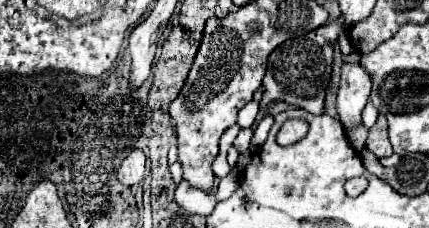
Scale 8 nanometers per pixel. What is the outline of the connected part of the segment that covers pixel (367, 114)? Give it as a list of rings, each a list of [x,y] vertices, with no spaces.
[[[368,102],[366,108],[362,110],[362,122],[364,122],[364,126],[372,128],[374,122],[376,122],[376,118],[378,118],[378,108],[372,102]]]

